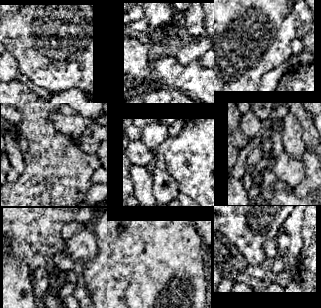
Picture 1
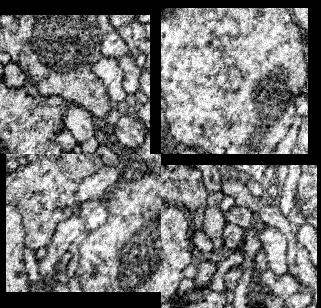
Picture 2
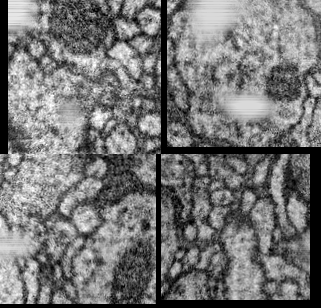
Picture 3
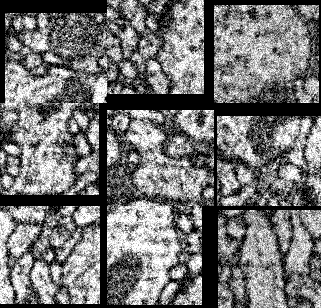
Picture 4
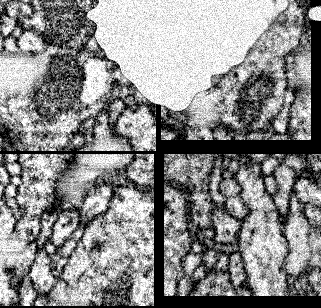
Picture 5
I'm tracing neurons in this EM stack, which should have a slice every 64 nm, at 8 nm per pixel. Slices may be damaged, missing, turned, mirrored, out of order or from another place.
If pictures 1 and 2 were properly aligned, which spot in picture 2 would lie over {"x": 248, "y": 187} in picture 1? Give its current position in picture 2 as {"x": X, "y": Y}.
{"x": 230, "y": 300}

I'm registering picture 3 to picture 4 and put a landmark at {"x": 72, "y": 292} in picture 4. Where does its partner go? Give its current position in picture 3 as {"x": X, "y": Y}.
{"x": 80, "y": 295}

